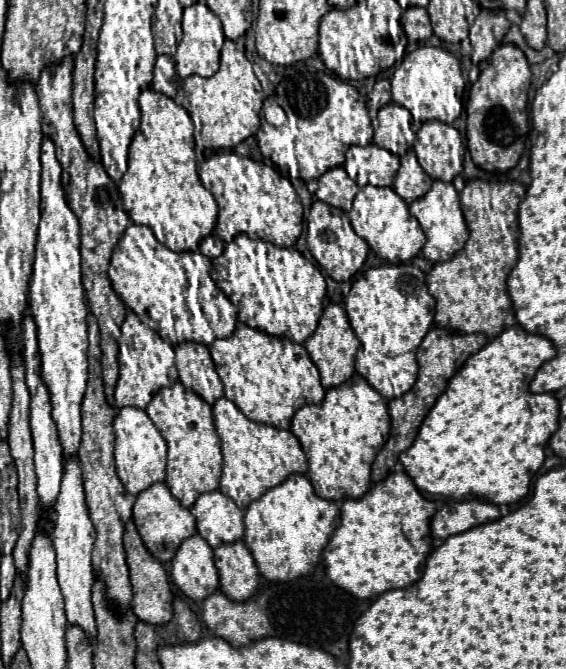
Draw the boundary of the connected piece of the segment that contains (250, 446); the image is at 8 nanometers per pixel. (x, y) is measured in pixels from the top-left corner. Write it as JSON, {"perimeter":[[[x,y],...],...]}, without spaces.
{"perimeter":[[[222,397],[214,403],[214,425],[222,441],[222,479],[220,491],[234,499],[240,509],[246,509],[254,499],[264,495],[268,489],[280,485],[290,473],[308,471],[308,459],[300,447],[300,441],[286,429],[250,421],[230,399]]]}

